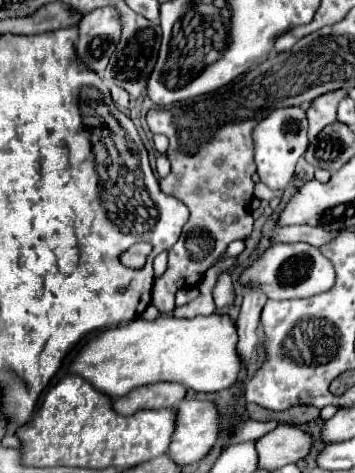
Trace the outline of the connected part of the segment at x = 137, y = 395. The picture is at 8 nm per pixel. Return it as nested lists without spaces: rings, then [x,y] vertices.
[[[159,382],[159,384],[147,384],[141,388],[131,390],[129,394],[117,398],[113,402],[115,412],[119,414],[133,414],[137,410],[159,410],[159,408],[175,408],[177,404],[183,402],[187,394],[187,388],[183,384],[169,384],[169,382]]]

